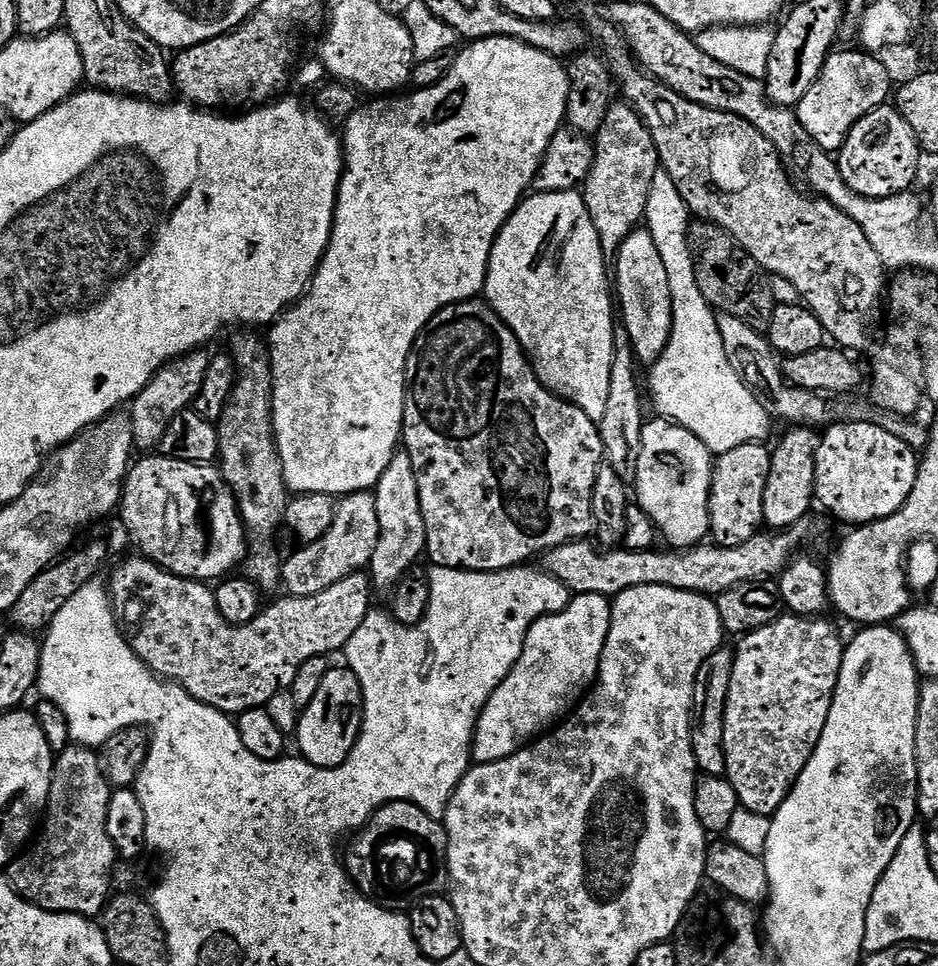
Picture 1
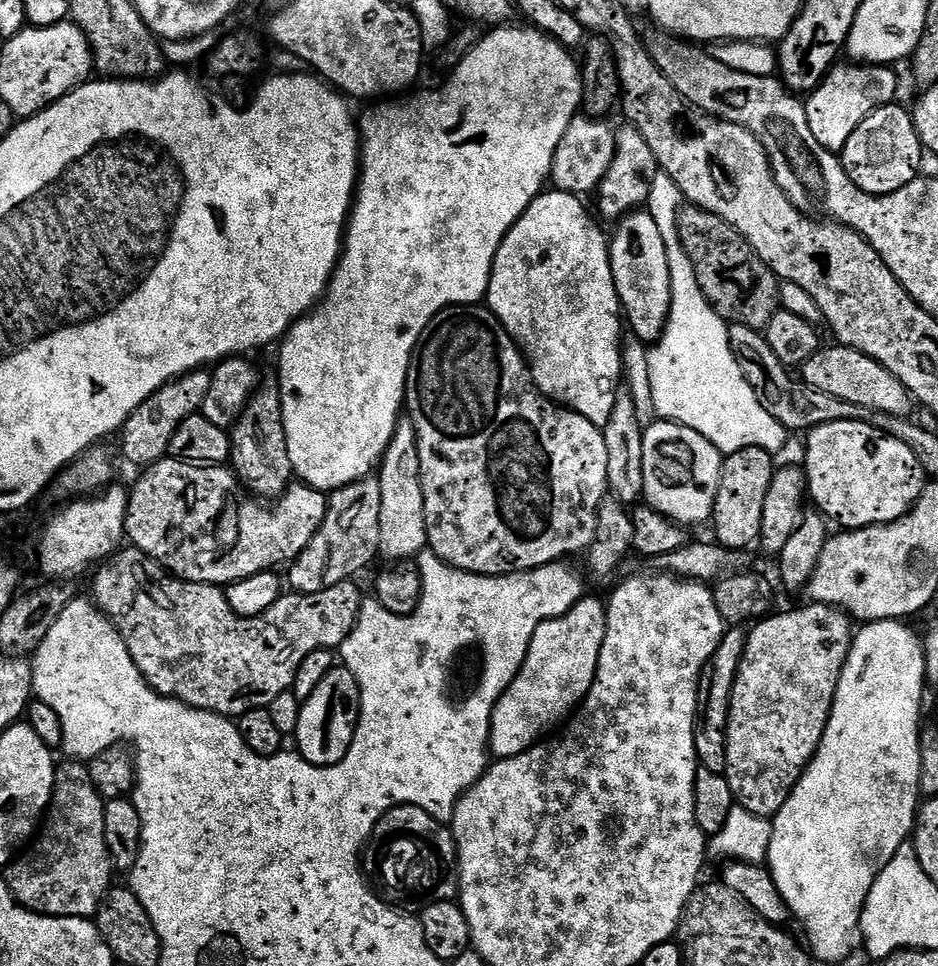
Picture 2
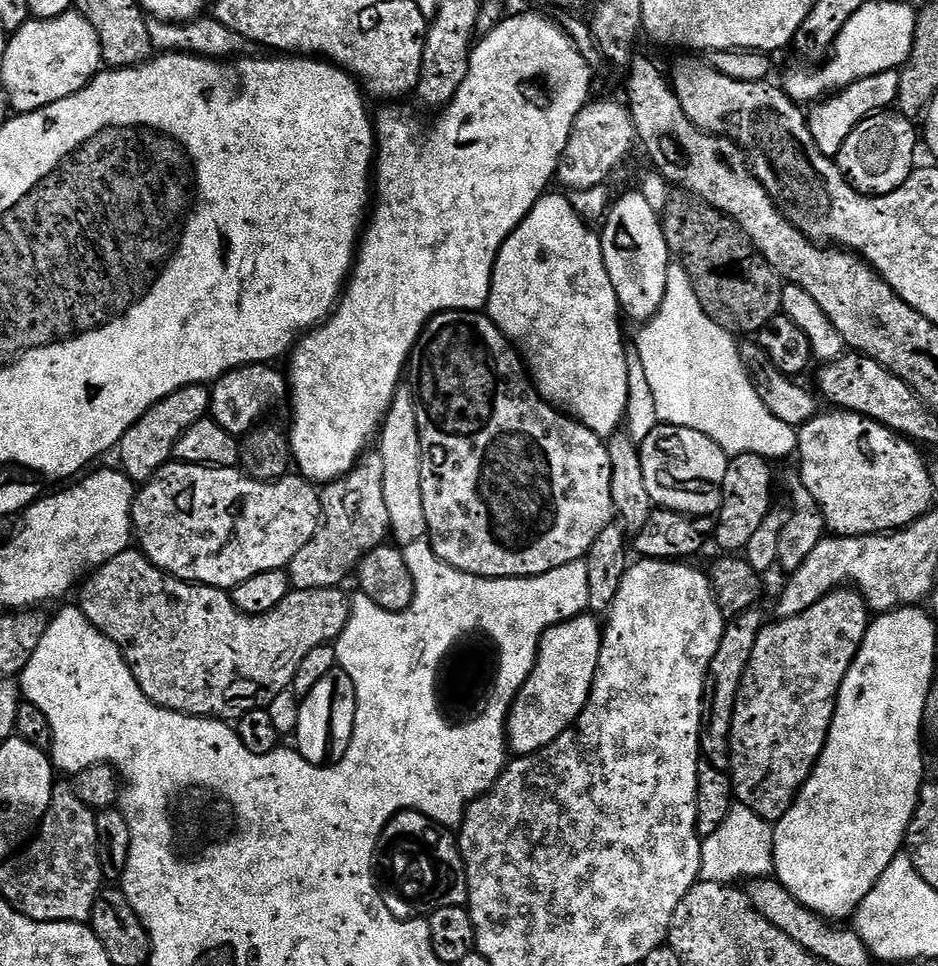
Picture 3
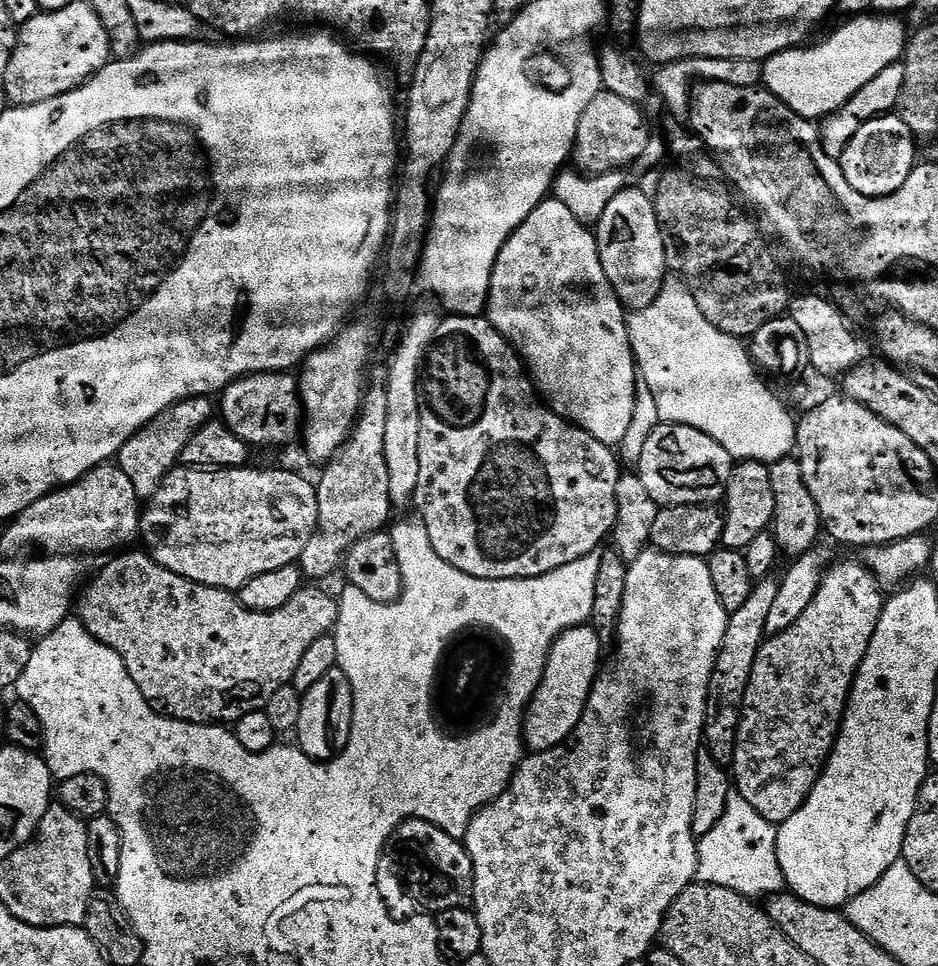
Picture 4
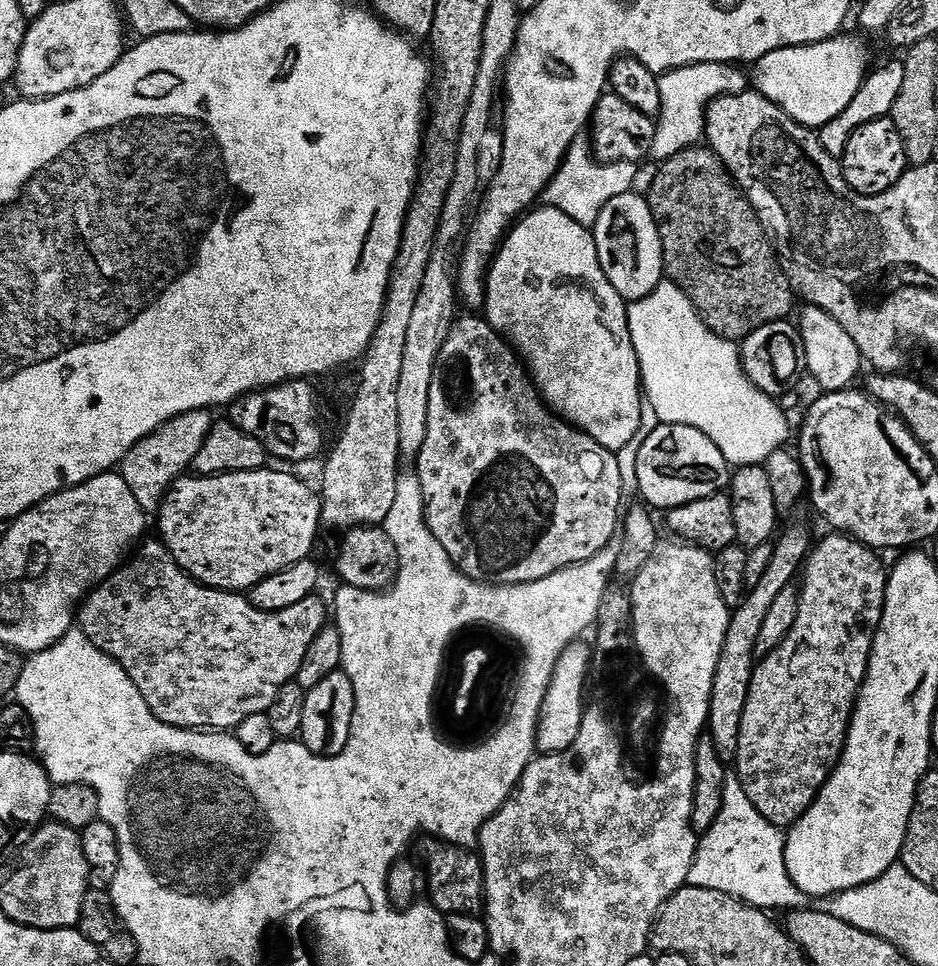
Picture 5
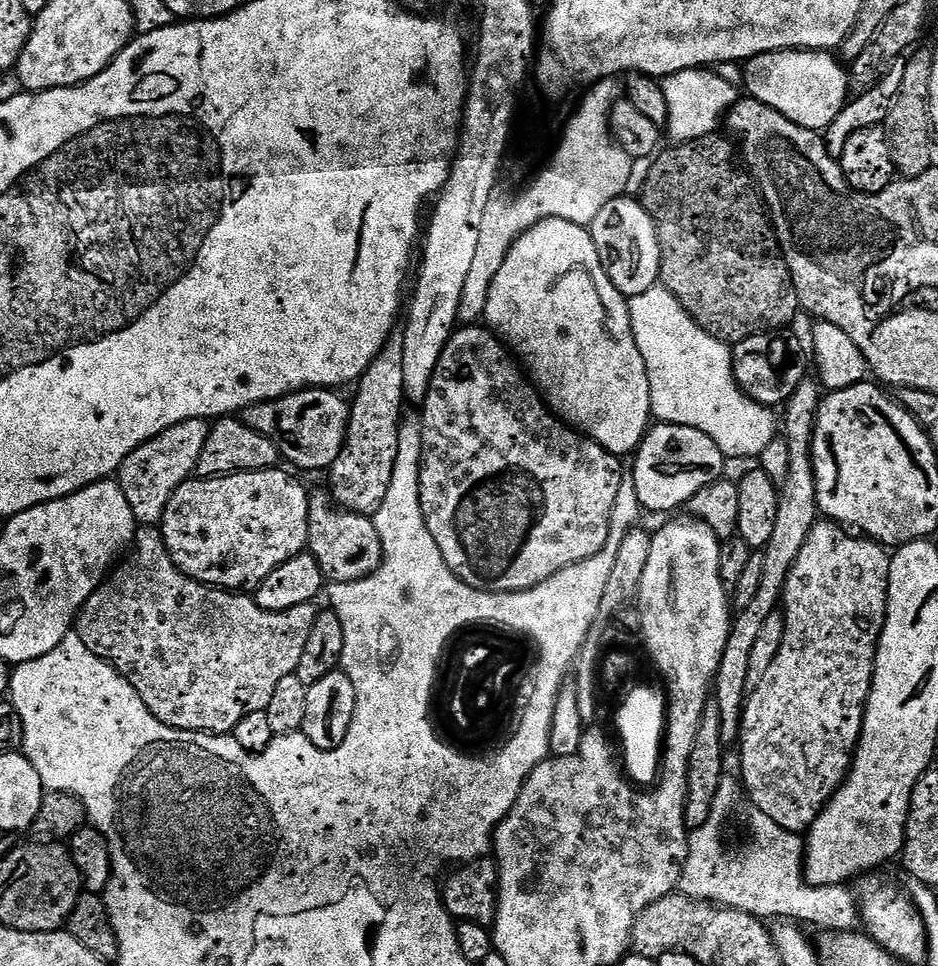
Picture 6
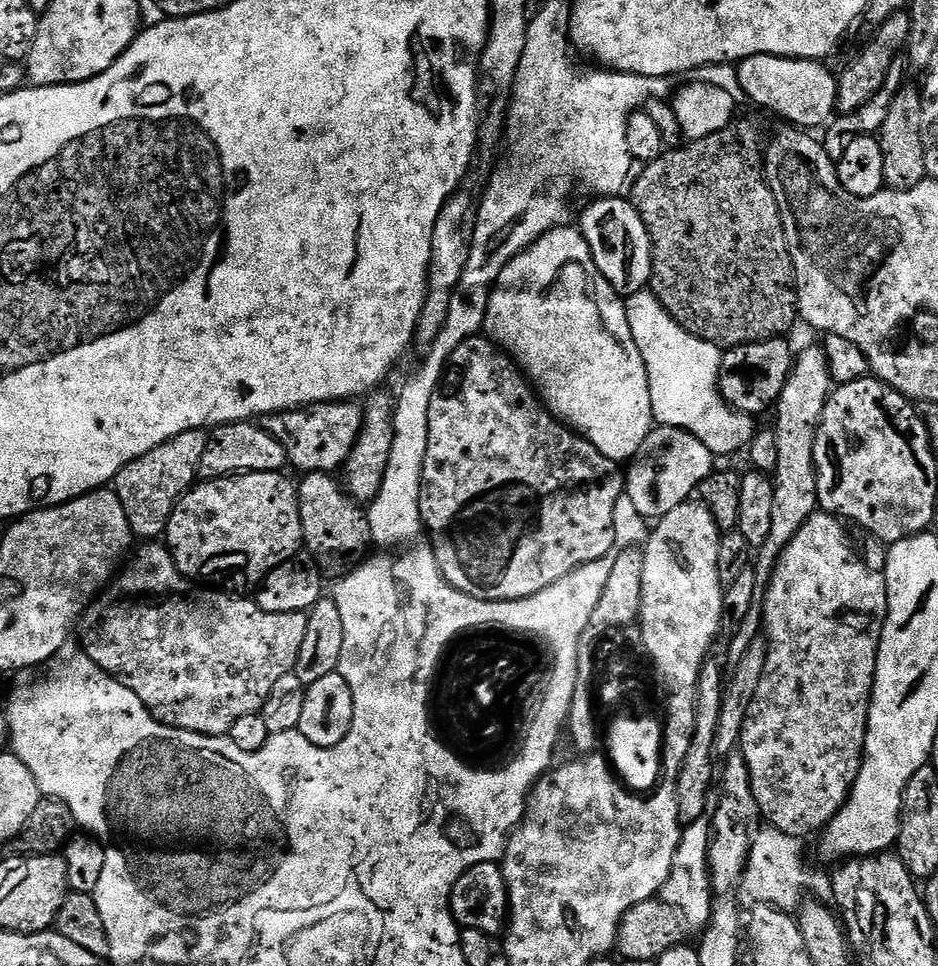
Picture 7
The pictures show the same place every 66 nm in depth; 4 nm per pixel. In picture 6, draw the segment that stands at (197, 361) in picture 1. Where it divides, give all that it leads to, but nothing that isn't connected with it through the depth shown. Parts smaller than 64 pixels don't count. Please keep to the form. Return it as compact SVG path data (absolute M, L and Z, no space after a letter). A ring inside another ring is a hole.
M206 420L178 422L178 426L170 426L170 430L147 440L124 459L118 473L118 483L130 502L130 508L134 510L137 525L156 526L163 521L174 490L193 479L198 458L202 458L202 446L206 446L211 429L212 424Z

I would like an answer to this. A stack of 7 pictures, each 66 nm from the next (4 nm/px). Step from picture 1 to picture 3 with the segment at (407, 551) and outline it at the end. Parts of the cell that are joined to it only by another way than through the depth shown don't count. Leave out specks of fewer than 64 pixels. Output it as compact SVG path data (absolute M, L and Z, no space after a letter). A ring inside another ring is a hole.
M411 387L396 389L380 425L378 451L382 458L382 495L386 500L391 539L400 546L412 544L427 533L428 527L426 510L422 510L422 442L418 434L416 398Z

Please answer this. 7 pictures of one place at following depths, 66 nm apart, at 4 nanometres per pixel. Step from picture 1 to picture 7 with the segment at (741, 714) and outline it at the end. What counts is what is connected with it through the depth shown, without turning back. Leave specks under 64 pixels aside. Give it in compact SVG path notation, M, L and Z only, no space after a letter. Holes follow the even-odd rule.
M818 510L794 534L790 546L780 555L780 561L764 593L763 631L768 642L768 657L766 670L762 674L762 682L758 682L758 694L754 694L754 702L750 702L750 710L746 714L744 729L740 735L739 751L744 757L750 770L752 793L760 807L760 815L771 827L782 830L791 836L808 838L811 832L819 833L827 828L828 823L835 818L838 810L848 801L854 782L860 773L864 761L864 743L868 729L868 715L872 704L872 687L876 677L876 659L878 646L884 629L884 619L888 616L888 587L884 573L884 556L881 553L867 552L854 537L848 533L849 525L839 516L832 516L829 512Z

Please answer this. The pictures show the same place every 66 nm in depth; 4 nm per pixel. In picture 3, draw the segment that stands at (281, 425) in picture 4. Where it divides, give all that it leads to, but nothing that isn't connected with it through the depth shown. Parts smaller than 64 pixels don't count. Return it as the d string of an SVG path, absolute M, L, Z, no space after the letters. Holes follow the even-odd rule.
M244 364L241 368L230 370L225 376L219 376L210 388L212 406L210 418L222 426L222 430L231 436L243 438L261 423L260 420L271 408L285 403L290 389L283 371L272 364Z

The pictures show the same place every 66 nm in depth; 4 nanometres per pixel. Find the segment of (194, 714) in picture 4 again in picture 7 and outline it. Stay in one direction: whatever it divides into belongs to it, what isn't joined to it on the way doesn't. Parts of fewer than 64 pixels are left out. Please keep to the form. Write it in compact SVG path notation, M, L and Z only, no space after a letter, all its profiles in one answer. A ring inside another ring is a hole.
M144 542L135 549L131 559L119 569L115 579L99 593L97 599L91 601L85 608L84 615L78 621L78 636L80 632L78 643L85 654L107 676L122 682L122 686L126 686L126 690L134 690L134 694L138 694L138 698L142 698L142 706L146 706L146 710L150 710L153 718L160 723L169 724L171 728L181 728L187 732L197 732L203 736L222 736L231 733L234 722L238 722L238 718L257 715L263 709L270 690L274 690L274 685L278 683L278 678L282 678L287 672L295 669L298 662L298 650L302 650L302 641L306 639L307 621L308 614L306 612L270 614L263 612L256 605L255 599L235 600L234 597L227 596L224 590L213 590L211 587L201 586L199 583L189 580L187 576L183 576L176 569L171 552L163 543Z

